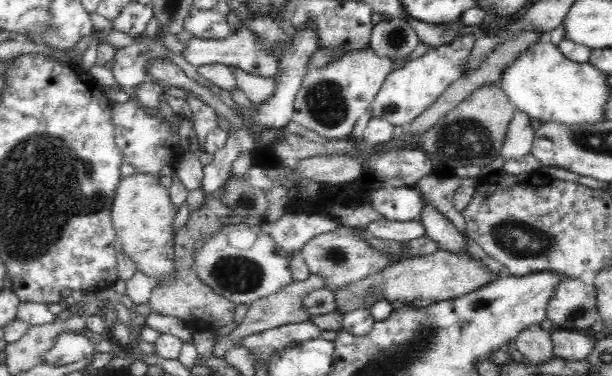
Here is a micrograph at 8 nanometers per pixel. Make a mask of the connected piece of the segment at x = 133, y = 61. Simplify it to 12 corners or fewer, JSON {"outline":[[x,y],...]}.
{"outline":[[142,34],[110,63],[121,88],[146,80],[150,59],[168,60],[160,37]]}

